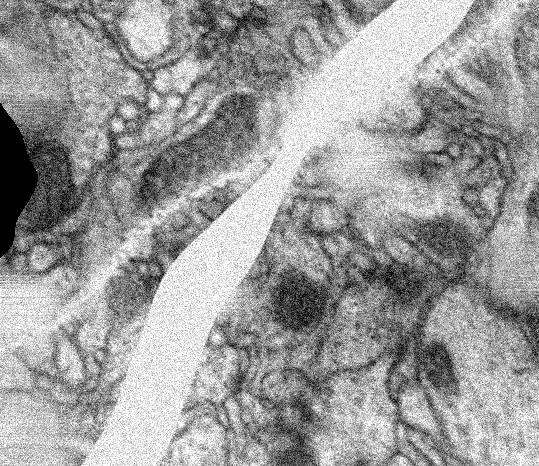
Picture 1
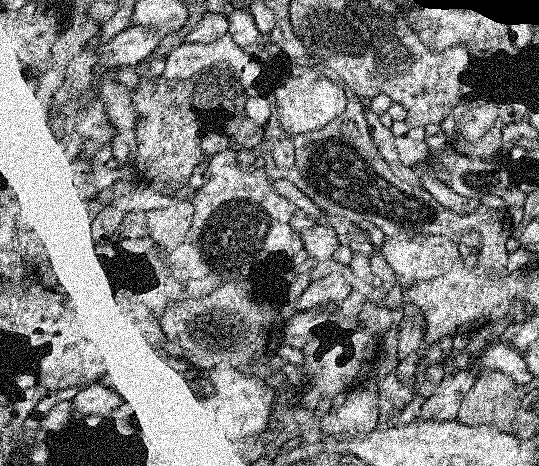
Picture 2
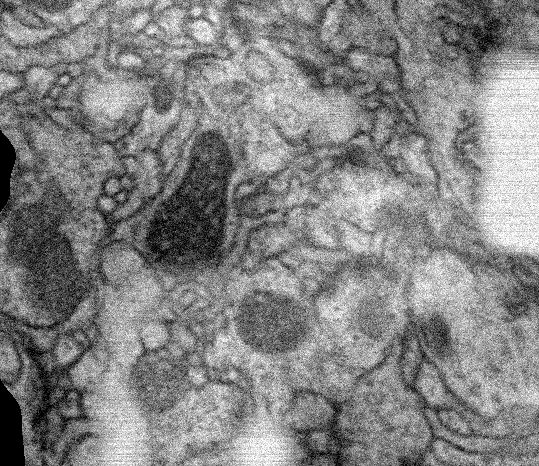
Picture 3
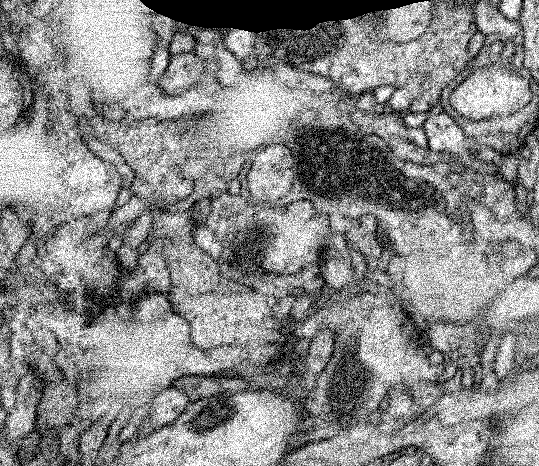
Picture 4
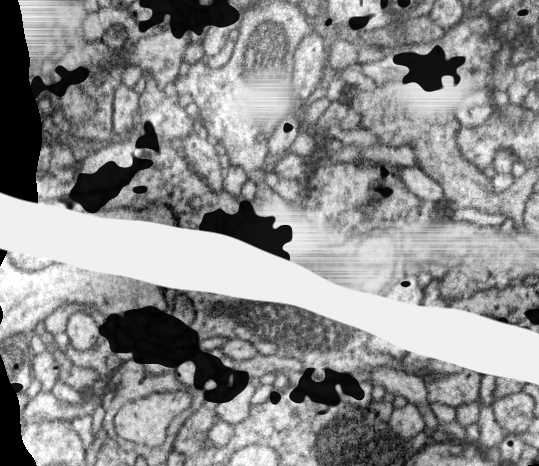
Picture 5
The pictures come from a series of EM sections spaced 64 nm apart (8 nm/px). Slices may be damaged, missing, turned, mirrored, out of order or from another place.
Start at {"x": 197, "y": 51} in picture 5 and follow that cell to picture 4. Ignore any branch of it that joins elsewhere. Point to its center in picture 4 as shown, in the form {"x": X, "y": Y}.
{"x": 429, "y": 396}

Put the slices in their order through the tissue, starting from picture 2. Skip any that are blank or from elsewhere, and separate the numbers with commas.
2, 3, 1, 4, 5

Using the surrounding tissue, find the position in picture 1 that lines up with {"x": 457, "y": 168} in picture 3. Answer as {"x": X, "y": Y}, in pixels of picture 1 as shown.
{"x": 520, "y": 214}

